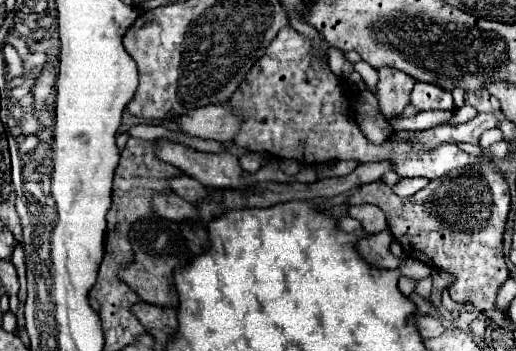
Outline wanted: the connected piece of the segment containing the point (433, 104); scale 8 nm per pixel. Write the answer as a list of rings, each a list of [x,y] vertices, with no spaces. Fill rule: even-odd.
[[[417,82],[411,90],[411,102],[415,110],[453,110],[453,98],[445,90],[439,90],[437,86]]]

